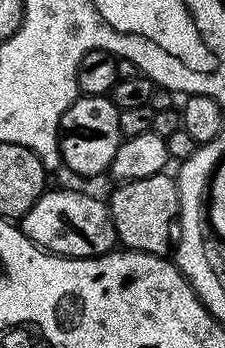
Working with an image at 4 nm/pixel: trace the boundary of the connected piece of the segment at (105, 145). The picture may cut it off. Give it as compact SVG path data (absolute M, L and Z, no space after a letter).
M80 95L62 113L58 158L76 175L100 175L103 171L105 174L122 142L120 113L108 95Z

